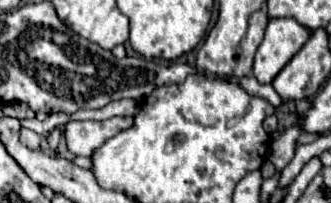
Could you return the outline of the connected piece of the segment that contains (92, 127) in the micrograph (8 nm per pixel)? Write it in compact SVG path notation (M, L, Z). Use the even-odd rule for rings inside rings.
M116 116L116 118L102 120L102 122L70 120L64 130L66 146L76 156L90 156L94 148L98 148L100 144L104 144L108 138L116 136L118 132L130 128L132 122L134 120L130 116L124 116L124 118Z

